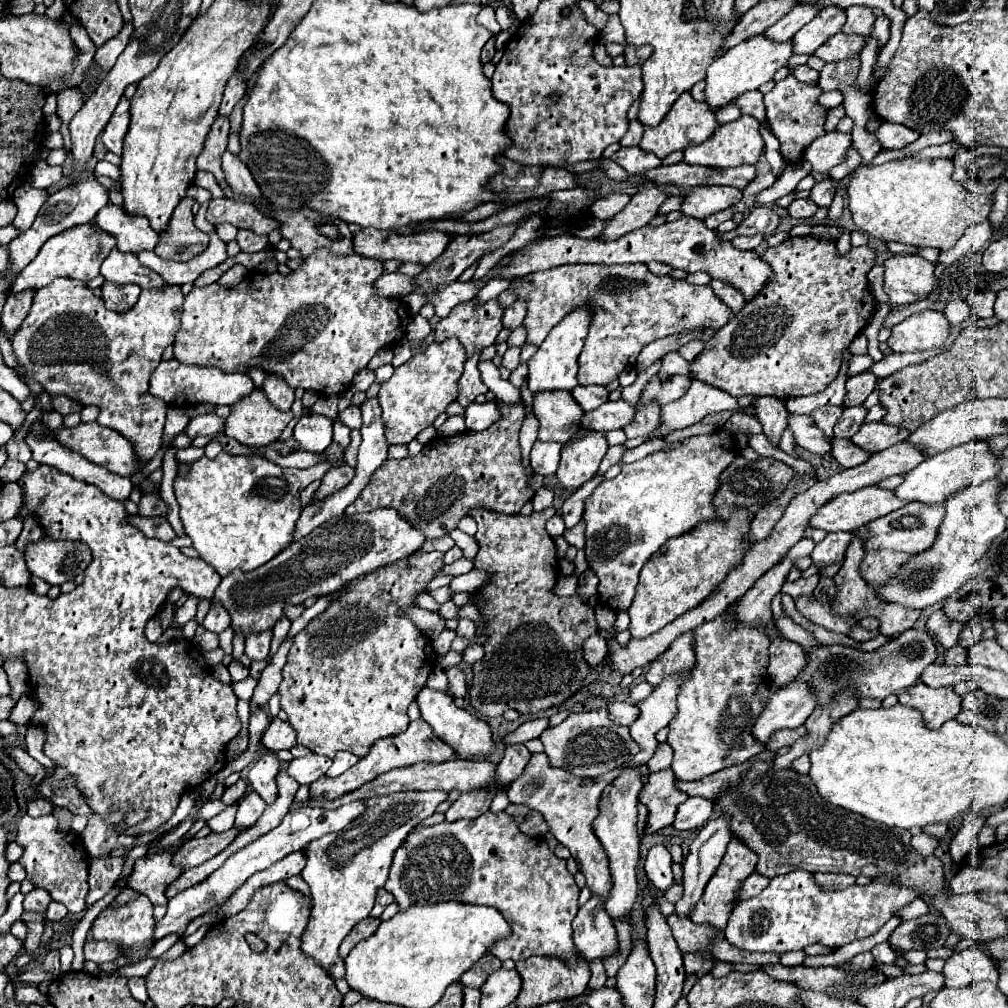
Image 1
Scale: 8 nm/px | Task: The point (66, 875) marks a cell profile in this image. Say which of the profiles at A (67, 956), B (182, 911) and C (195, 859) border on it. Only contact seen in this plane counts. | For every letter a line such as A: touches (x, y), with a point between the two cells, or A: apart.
A: apart
B: apart
C: apart

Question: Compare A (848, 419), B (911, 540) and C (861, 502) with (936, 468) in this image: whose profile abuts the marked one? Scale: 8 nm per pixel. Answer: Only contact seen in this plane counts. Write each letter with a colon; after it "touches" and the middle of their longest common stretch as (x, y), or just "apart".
A: apart
B: touches (925, 503)
C: touches (899, 497)

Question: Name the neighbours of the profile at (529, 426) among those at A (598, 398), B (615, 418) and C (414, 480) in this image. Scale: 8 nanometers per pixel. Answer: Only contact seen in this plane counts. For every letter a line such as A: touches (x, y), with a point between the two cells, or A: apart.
A: apart
B: apart
C: touches (520, 448)

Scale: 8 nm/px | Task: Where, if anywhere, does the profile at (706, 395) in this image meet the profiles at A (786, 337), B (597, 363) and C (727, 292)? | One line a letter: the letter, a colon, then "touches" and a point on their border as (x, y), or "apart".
A: touches (714, 386)
B: apart
C: apart

